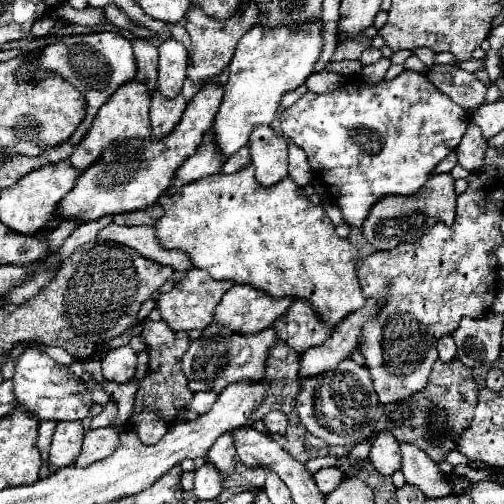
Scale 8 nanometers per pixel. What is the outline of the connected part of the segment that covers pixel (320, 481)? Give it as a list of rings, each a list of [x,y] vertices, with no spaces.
[[[322,468],[314,474],[314,480],[316,480],[320,492],[330,494],[346,476],[348,476],[348,472],[340,470],[340,468]]]

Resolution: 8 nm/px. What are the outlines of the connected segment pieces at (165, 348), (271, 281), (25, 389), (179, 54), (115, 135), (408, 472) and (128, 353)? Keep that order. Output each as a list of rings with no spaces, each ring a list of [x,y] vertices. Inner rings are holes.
[[[146,318],[140,322],[140,336],[146,342],[146,352],[150,356],[148,372],[140,380],[136,396],[134,396],[134,410],[128,418],[128,428],[134,428],[138,438],[144,444],[156,444],[170,426],[176,424],[182,410],[186,410],[194,398],[194,392],[188,388],[188,380],[182,372],[182,356],[190,346],[190,338],[186,332],[172,332],[164,320],[154,322]]]
[[[248,164],[230,176],[212,174],[202,180],[184,184],[178,192],[170,192],[168,188],[158,198],[158,204],[162,206],[164,214],[158,218],[158,224],[154,224],[154,230],[162,248],[176,248],[186,252],[192,266],[208,270],[214,280],[250,284],[274,298],[306,298],[330,326],[336,326],[348,312],[362,308],[366,302],[354,272],[358,258],[356,246],[336,234],[326,210],[320,204],[308,202],[308,198],[302,194],[302,188],[294,184],[289,176],[274,186],[264,188],[254,178],[254,166]]]
[[[26,348],[14,362],[14,396],[18,404],[38,420],[78,420],[84,418],[92,406],[92,396],[86,384],[74,376],[74,372],[54,362],[46,352]]]
[[[172,36],[164,40],[158,48],[158,80],[156,86],[166,98],[174,98],[182,90],[182,82],[186,78],[188,68],[188,50],[182,42],[174,40]]]
[[[130,80],[130,82],[122,84],[110,96],[110,100],[98,110],[98,114],[92,122],[92,128],[82,138],[82,142],[76,146],[74,154],[70,156],[70,162],[74,164],[74,168],[78,168],[82,172],[94,160],[98,160],[102,148],[112,146],[114,142],[120,142],[126,138],[148,138],[148,136],[150,136],[150,92],[148,92],[146,84],[142,84],[138,80]]]
[[[400,442],[402,452],[402,472],[408,484],[418,486],[426,496],[446,496],[450,494],[450,486],[446,484],[446,476],[438,470],[438,466],[428,458],[428,454],[414,444]]]
[[[130,346],[108,350],[102,358],[102,376],[112,382],[128,382],[136,372],[136,352]]]

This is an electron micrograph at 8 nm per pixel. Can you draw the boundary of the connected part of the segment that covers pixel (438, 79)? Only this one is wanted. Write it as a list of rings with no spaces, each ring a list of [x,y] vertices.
[[[436,64],[432,68],[426,70],[426,76],[430,78],[430,82],[444,92],[446,96],[450,96],[458,106],[474,110],[478,108],[478,104],[484,102],[484,94],[486,94],[486,84],[476,80],[474,74],[464,72],[458,66],[448,66],[448,64]]]

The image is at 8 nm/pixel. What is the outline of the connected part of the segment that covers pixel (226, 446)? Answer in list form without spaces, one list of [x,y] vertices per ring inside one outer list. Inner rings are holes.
[[[222,434],[208,452],[208,460],[218,468],[222,476],[232,476],[236,470],[236,450],[232,444],[232,434]]]

